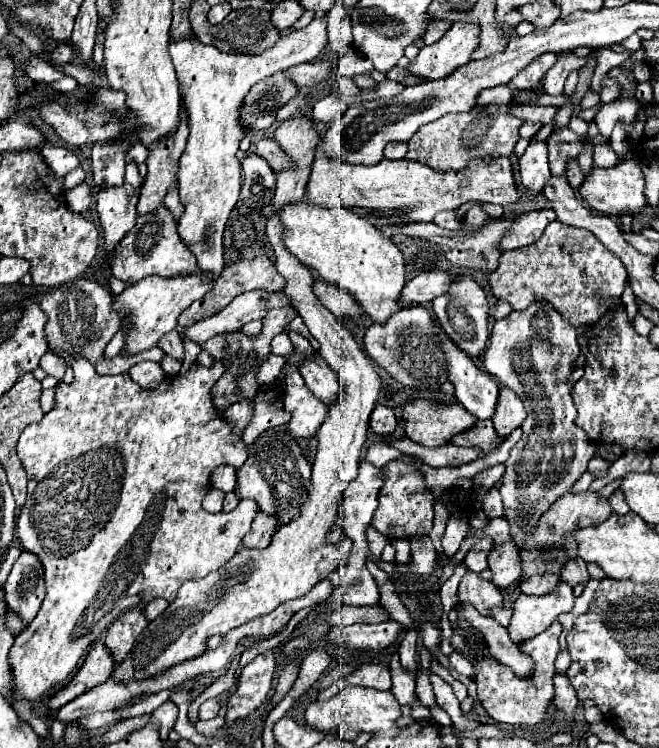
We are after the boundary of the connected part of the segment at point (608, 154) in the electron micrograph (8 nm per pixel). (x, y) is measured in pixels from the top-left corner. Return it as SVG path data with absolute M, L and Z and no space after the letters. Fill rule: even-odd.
M597 144L593 151L593 164L599 168L611 168L619 164L619 156L609 144Z

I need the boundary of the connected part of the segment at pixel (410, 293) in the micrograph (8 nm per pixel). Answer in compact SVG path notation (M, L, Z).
M421 272L415 278L411 278L409 282L405 282L399 300L403 306L407 304L427 304L433 298L441 296L445 292L445 288L449 288L449 280L453 278L453 274L449 272Z

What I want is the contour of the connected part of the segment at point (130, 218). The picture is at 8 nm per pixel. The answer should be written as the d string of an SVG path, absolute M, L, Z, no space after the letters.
M127 164L125 172L125 184L121 188L109 188L97 192L97 212L103 226L103 238L105 238L105 262L109 262L109 252L129 232L137 218L137 202L139 202L139 190L143 186L143 178L139 176L137 164Z

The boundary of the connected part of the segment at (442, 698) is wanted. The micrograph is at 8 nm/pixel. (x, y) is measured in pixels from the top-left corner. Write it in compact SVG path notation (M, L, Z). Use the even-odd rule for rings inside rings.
M431 674L431 684L433 684L435 696L437 696L437 706L443 708L443 710L451 716L453 724L455 724L459 730L473 730L473 728L479 726L477 722L467 720L467 718L463 716L463 712L461 712L461 708L459 708L459 700L457 700L455 694L453 694L453 688L451 688L443 678L439 678L437 674Z

